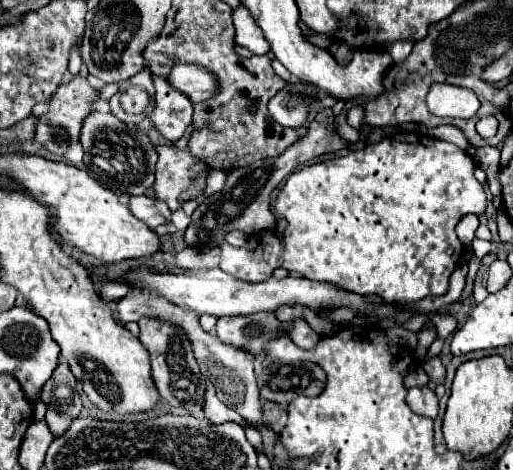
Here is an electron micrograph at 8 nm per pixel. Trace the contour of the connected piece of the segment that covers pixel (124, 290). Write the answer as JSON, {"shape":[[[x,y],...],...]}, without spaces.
{"shape":[[[103,283],[100,292],[105,302],[118,301],[130,293],[132,285],[128,283]]]}

